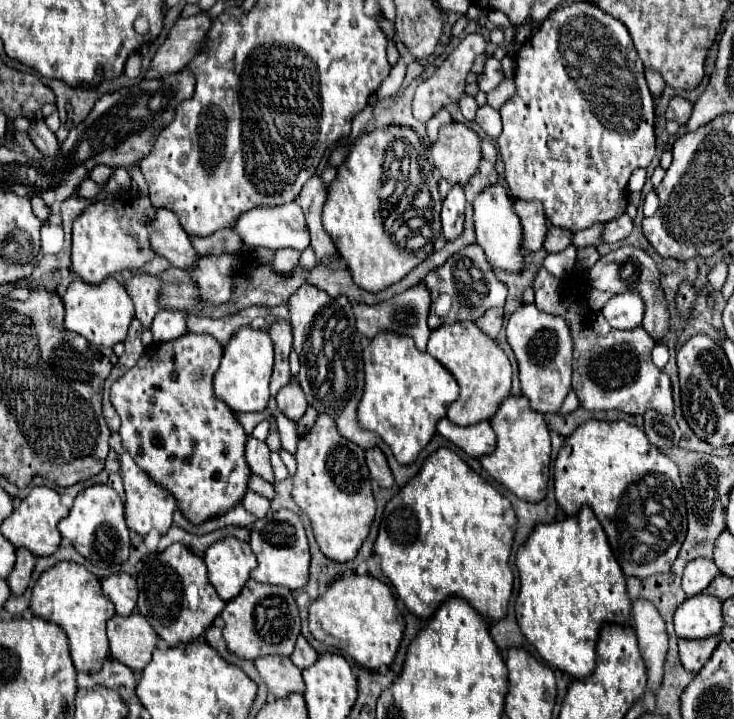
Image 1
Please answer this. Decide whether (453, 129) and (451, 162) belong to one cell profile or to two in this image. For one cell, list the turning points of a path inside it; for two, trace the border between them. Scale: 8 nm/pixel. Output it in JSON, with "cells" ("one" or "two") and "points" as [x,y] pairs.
{"cells":"one","points":[[455,144]]}

